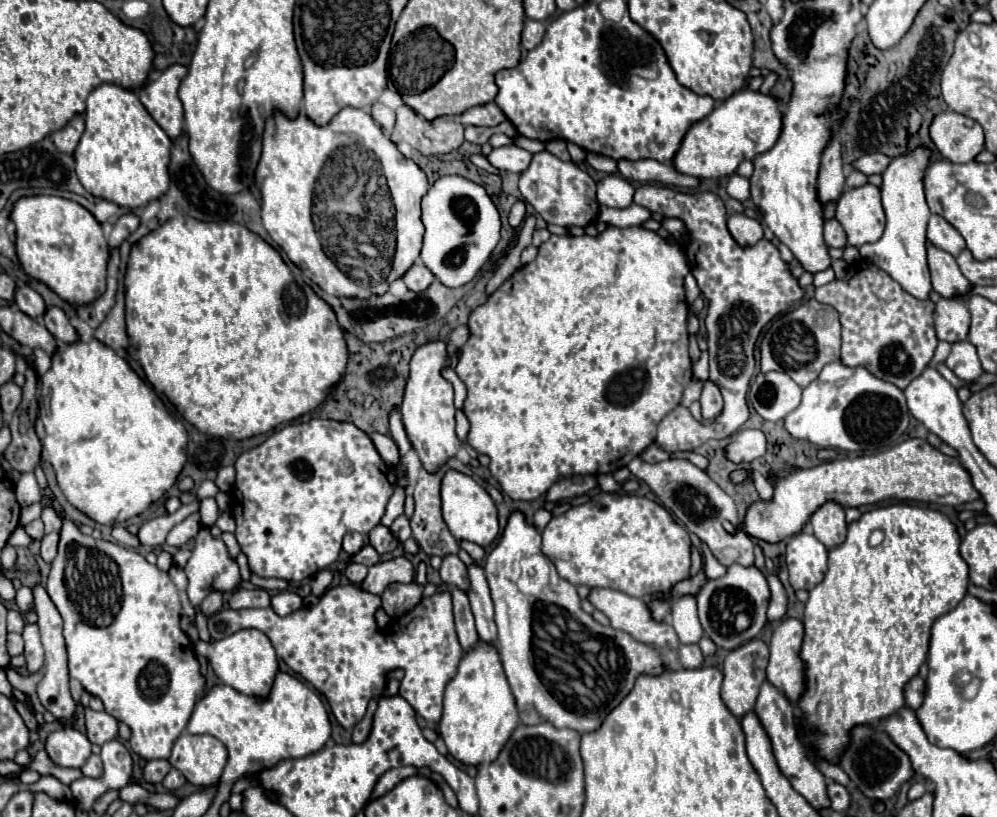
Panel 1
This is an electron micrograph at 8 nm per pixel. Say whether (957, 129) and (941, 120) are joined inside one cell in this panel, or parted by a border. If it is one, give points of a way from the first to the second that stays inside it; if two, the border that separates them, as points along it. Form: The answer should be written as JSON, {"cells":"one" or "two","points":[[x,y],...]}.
{"cells":"one","points":[[952,118]]}

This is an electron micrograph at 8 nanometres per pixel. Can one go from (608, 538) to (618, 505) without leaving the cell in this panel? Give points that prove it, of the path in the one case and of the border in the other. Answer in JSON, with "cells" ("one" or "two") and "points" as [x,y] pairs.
{"cells":"one","points":[[606,522]]}

